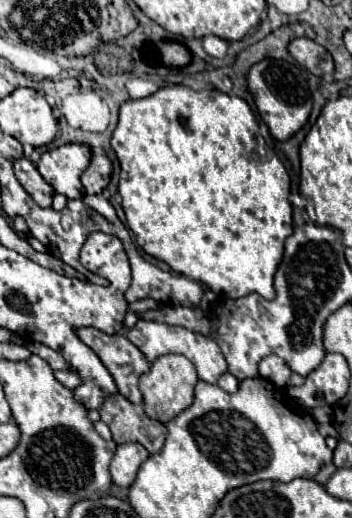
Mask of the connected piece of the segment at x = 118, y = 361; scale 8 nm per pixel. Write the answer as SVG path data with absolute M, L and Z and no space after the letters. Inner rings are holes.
M83 328L77 332L79 338L99 354L101 362L111 372L119 394L123 394L129 402L141 404L143 398L137 388L137 380L149 370L145 356L127 342L125 336L109 336L95 328Z

